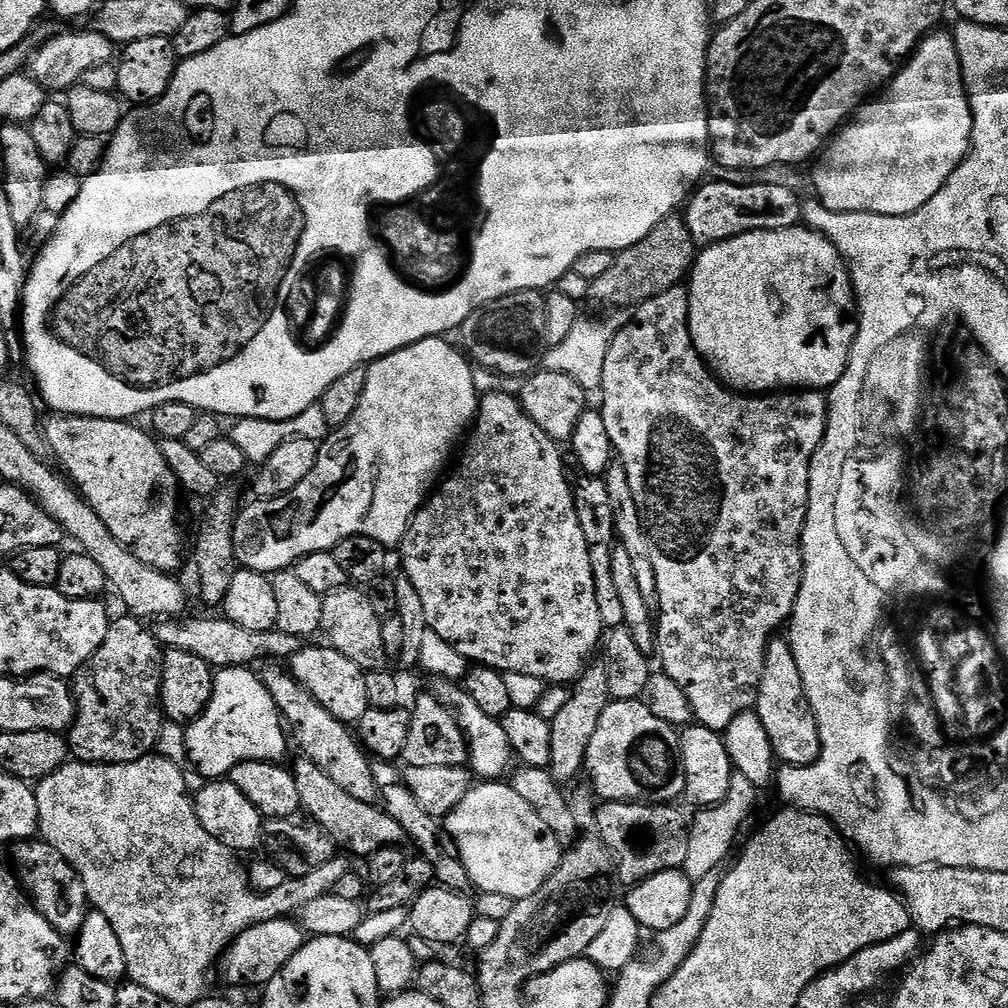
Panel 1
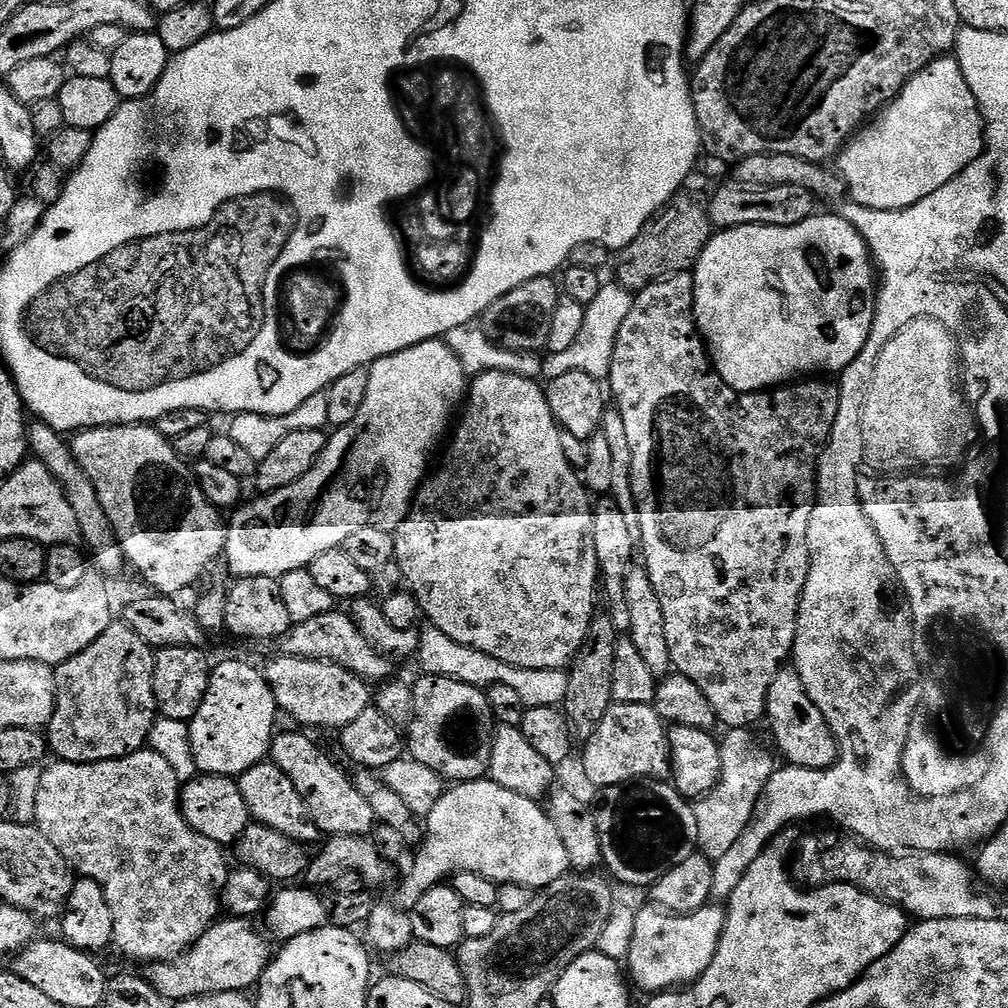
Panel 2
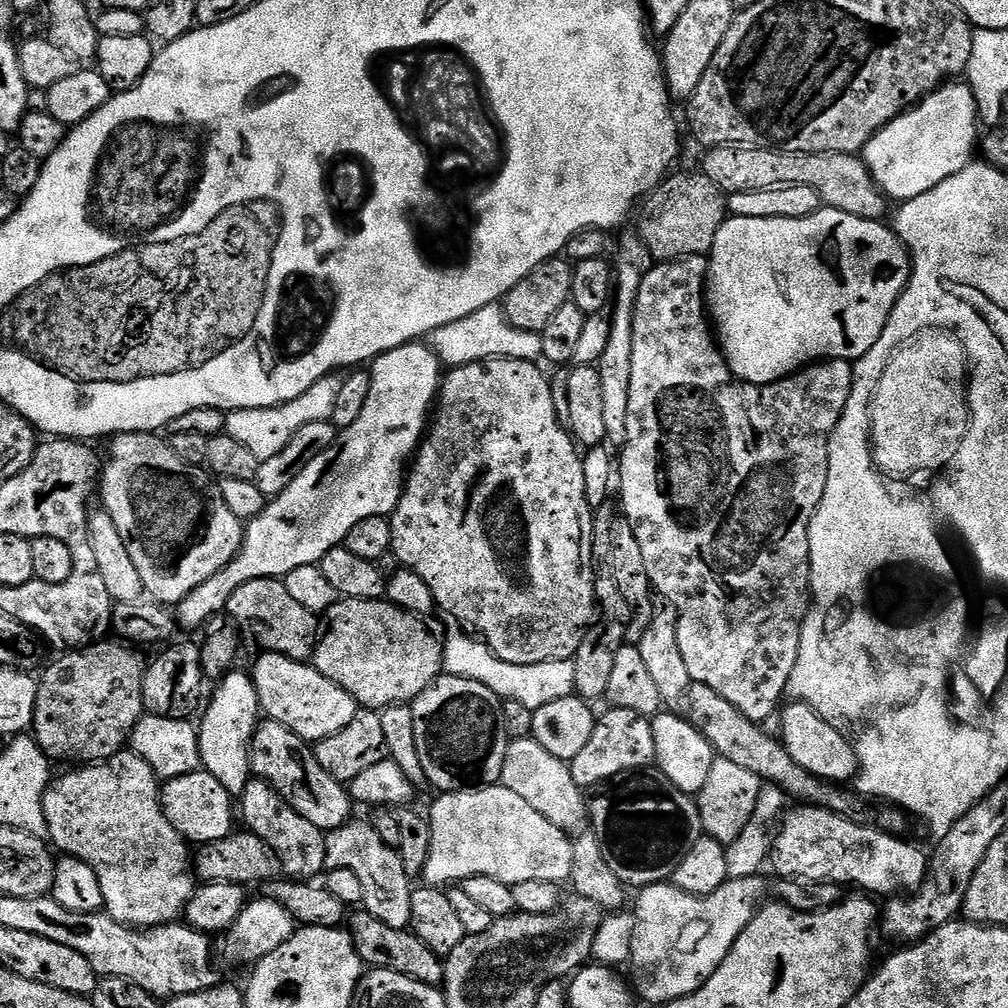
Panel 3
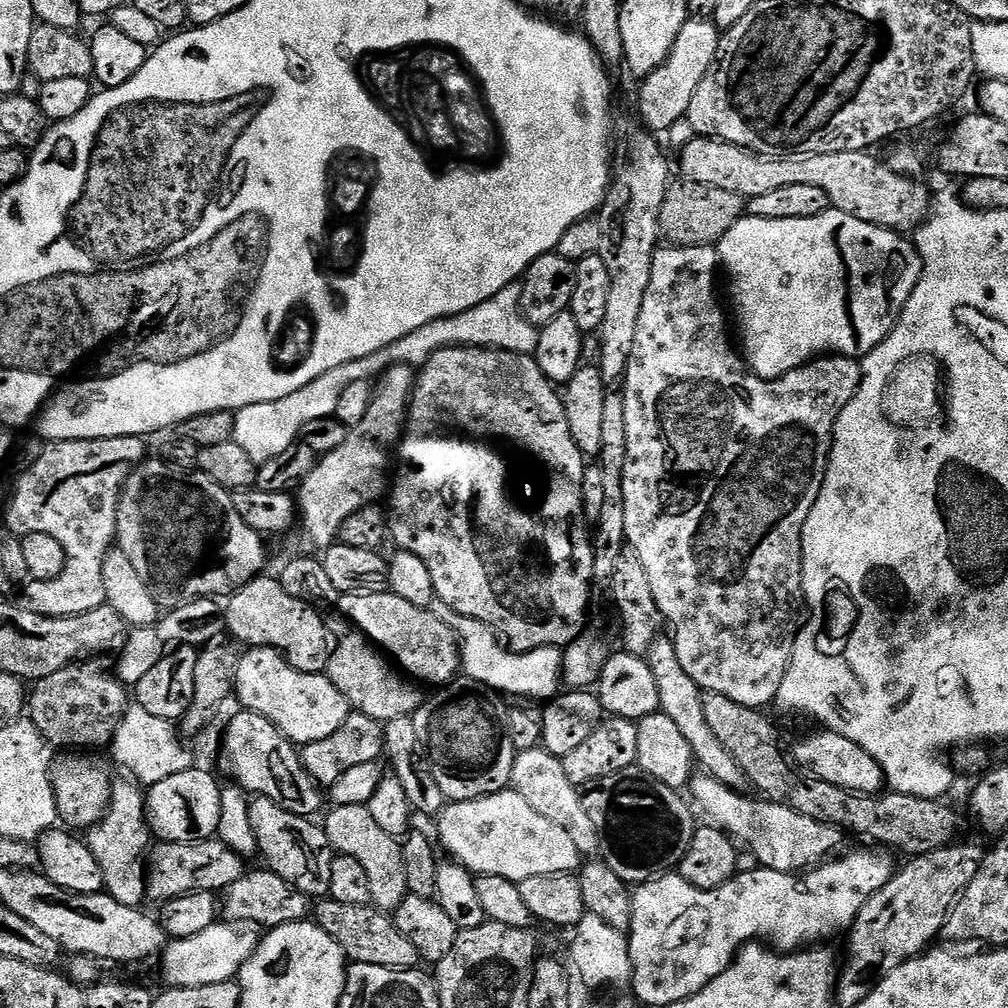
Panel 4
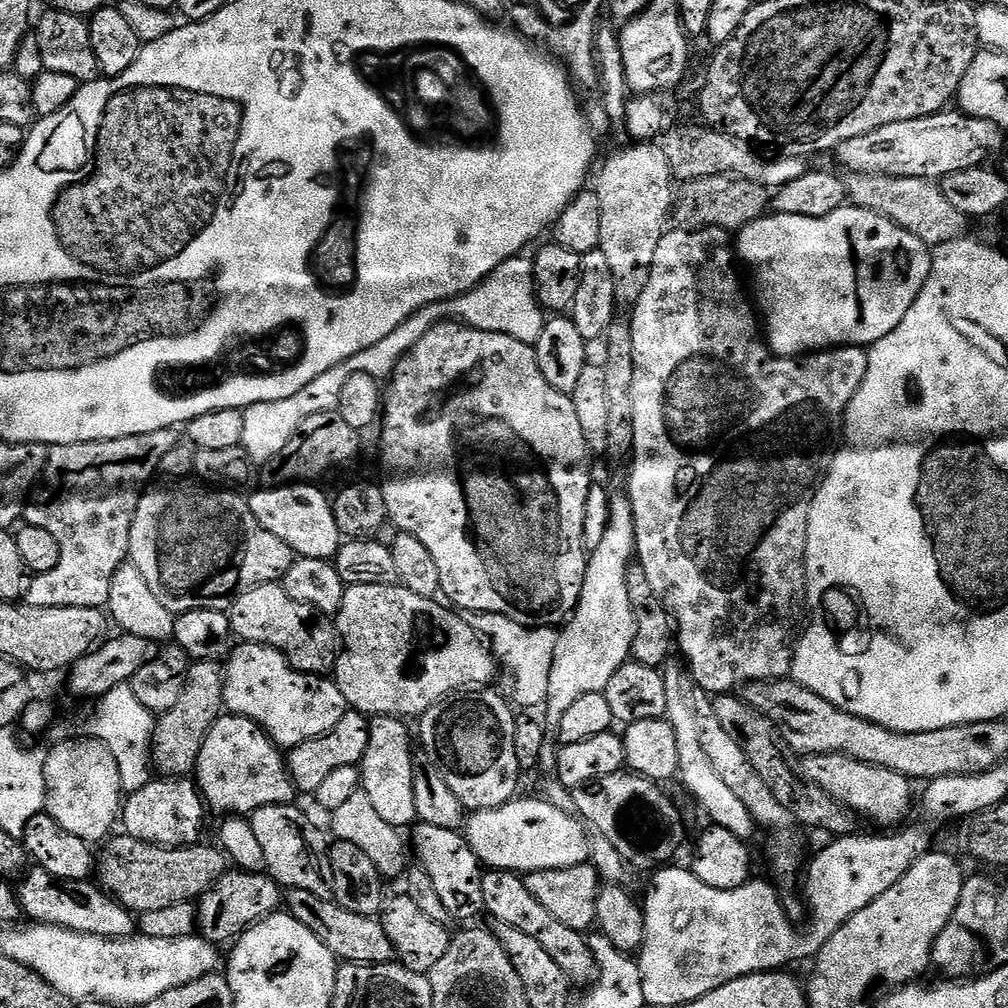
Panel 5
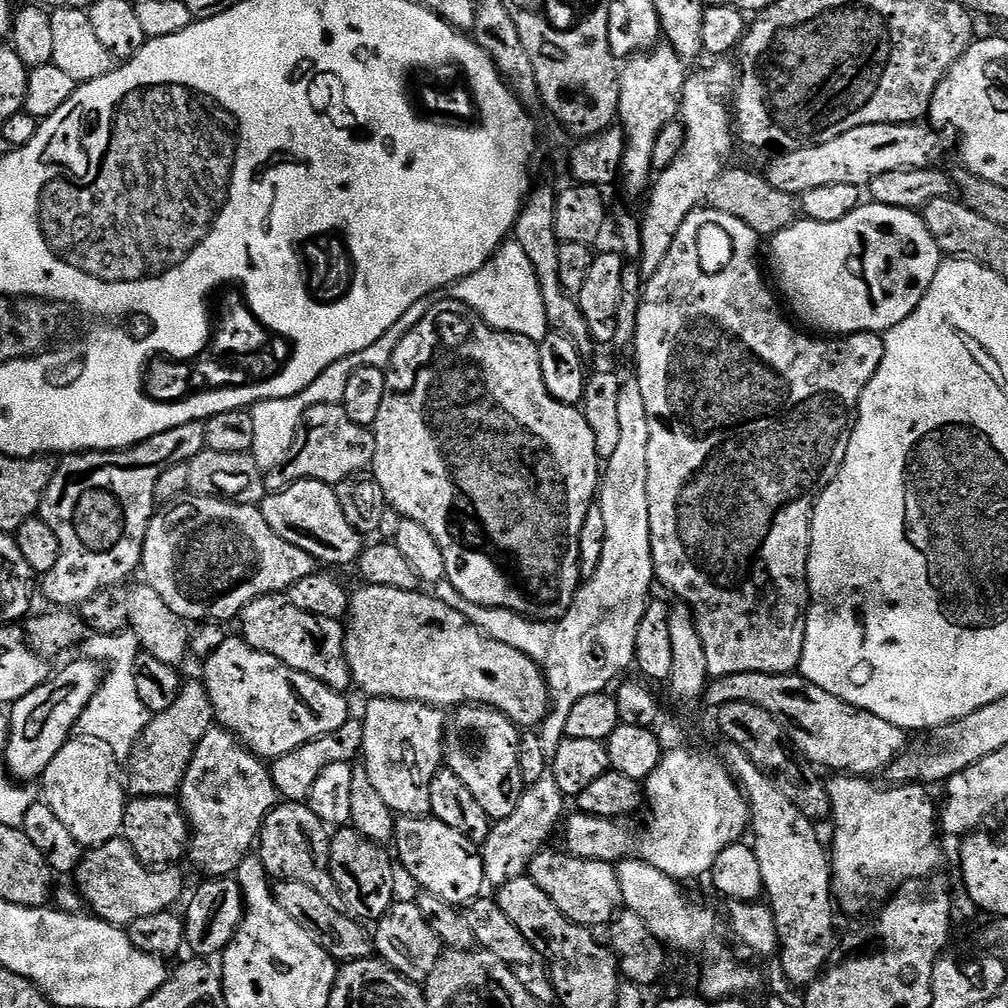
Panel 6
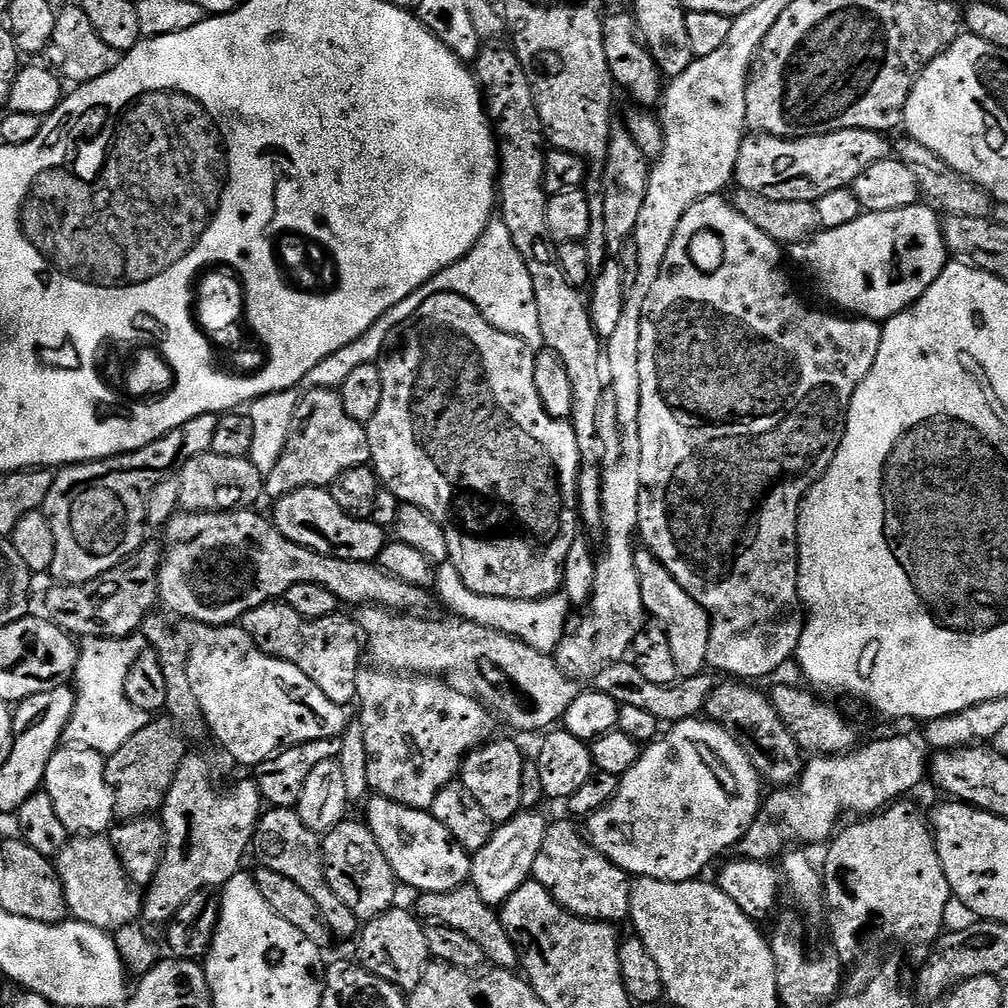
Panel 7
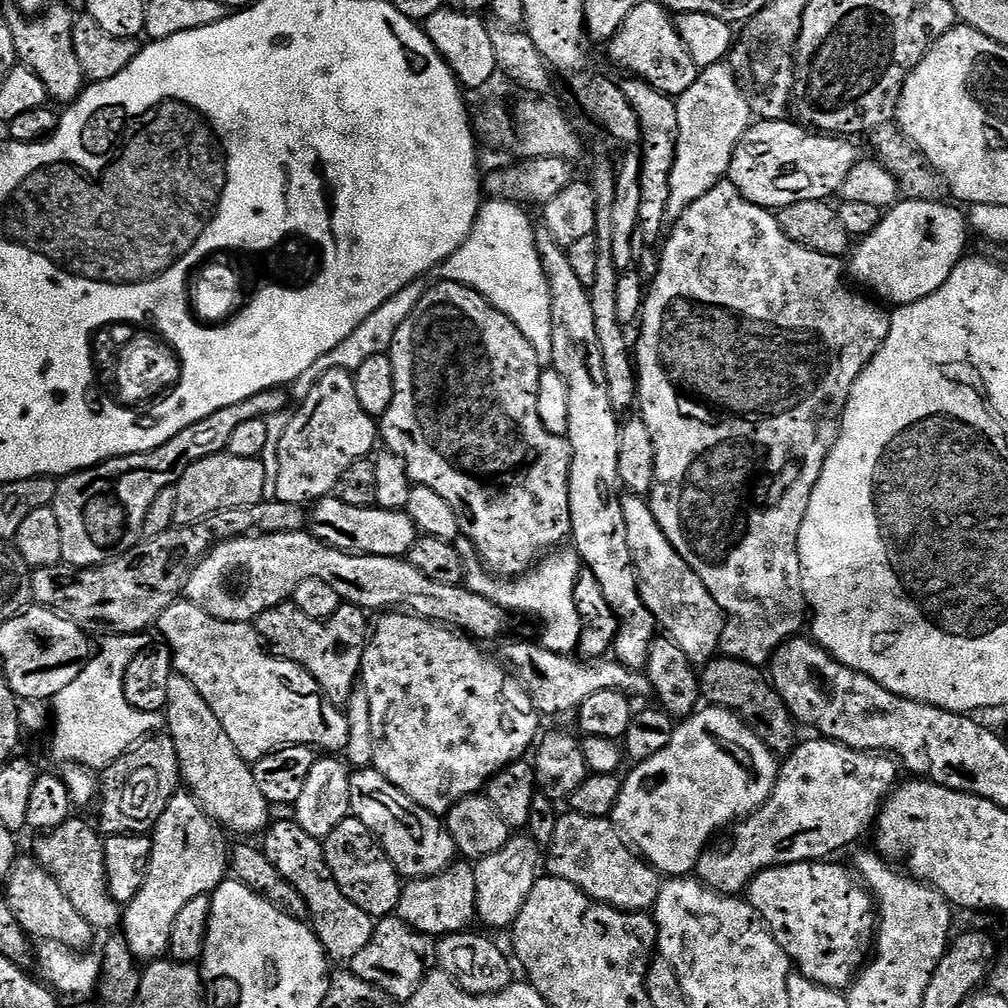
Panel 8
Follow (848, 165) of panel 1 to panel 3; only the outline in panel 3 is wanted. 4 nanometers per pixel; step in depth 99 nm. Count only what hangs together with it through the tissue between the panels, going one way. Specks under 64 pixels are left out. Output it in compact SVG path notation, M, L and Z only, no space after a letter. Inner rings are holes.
M949 82L876 132L862 150L864 165L889 201L913 200L973 163L972 151L978 148L976 124L978 109L971 88L964 82Z

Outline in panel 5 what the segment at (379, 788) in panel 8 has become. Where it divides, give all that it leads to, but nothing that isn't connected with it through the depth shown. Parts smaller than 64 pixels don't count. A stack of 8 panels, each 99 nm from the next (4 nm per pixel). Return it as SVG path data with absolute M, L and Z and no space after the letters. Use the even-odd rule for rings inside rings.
M417 823L410 836L410 844L416 847L419 867L430 876L442 903L449 910L453 921L472 922L476 915L484 912L482 902L482 865L468 845L467 835L457 830L442 830L442 826Z

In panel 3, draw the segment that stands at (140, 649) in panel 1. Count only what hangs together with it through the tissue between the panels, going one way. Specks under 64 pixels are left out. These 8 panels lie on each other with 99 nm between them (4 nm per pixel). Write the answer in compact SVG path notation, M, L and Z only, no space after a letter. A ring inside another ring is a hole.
M111 638L112 640L100 640L89 642L75 650L65 651L48 669L44 672L44 677L39 677L38 683L38 698L36 699L36 709L34 710L34 718L32 719L31 731L34 733L36 744L43 750L52 762L57 760L80 760L76 762L103 762L110 759L112 756L117 756L118 753L125 751L126 745L132 736L135 726L146 715L144 710L144 699L142 698L142 686L144 685L144 669L146 660L143 660L138 653L135 652L135 647L129 646L127 643L121 642L119 639Z

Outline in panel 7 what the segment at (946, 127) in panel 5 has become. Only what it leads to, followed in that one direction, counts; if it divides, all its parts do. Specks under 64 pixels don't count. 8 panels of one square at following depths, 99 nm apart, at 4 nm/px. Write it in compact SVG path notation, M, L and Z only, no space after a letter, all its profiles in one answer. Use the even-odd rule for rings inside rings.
M855 128L838 130L821 136L807 136L797 140L783 140L781 136L745 135L738 150L734 180L753 197L760 200L813 202L821 200L830 190L851 186L874 162L889 159L890 140L883 132Z

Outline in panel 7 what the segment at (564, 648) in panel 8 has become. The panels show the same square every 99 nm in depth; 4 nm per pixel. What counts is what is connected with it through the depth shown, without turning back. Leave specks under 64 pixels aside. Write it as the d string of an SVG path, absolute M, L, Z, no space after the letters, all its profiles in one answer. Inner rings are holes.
M444 564L440 567L434 576L434 590L436 588L438 592L436 593L437 599L440 598L446 603L453 611L451 613L459 619L482 625L492 631L506 633L540 652L555 651L563 643L568 628L568 625L566 626L568 610L570 611L570 603L563 593L544 596L538 600L504 599L478 595L464 586L459 572L451 564Z

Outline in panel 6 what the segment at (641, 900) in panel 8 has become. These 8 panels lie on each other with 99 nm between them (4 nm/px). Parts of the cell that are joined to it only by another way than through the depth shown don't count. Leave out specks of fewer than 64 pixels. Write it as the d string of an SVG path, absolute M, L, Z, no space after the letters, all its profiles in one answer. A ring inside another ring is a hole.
M541 850L528 861L527 876L551 898L554 906L558 906L568 920L593 930L599 929L599 924L607 925L621 911L624 903L615 867L606 860L587 860L573 856L567 850L559 851Z

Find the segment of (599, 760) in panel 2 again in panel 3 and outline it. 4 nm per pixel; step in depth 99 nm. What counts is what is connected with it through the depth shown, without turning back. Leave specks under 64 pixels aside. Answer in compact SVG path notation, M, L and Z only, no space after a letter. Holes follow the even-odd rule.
M609 707L605 716L601 715L594 726L594 734L590 734L590 742L578 753L578 758L570 762L574 782L581 790L592 790L604 783L605 780L614 778L623 772L635 772L644 770L655 761L656 751L654 750L654 734L652 733L652 722L649 717L642 713L636 713L630 709Z

